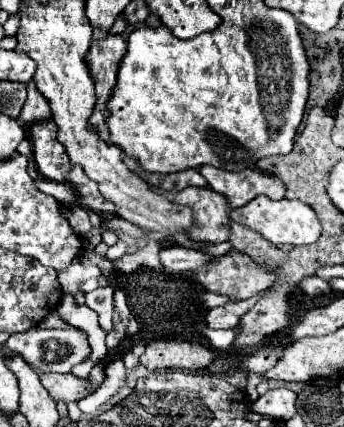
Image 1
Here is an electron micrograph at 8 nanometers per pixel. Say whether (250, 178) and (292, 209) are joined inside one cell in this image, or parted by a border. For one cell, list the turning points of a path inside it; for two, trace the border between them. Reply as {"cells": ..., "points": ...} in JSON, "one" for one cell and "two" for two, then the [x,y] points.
{"cells":"two","points":[[232,209],[244,207],[247,203],[253,201],[255,197],[261,195],[266,195],[274,200],[285,198]]}

